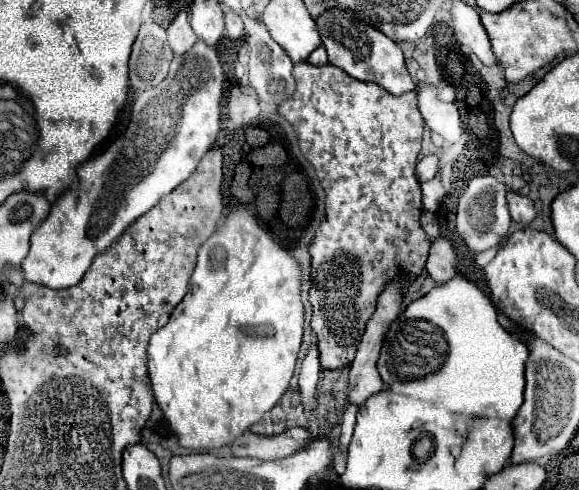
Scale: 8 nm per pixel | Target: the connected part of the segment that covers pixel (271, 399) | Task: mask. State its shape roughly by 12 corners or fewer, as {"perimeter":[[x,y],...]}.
{"perimeter":[[255,211],[201,245],[147,347],[181,447],[229,445],[279,401],[299,263]]}

